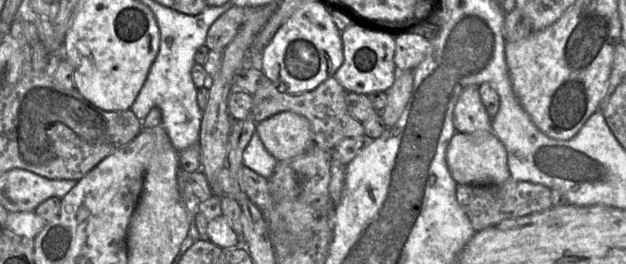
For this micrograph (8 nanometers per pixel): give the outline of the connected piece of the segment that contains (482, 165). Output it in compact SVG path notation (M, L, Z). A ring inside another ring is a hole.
M457 131L448 145L446 162L457 184L501 184L511 178L507 151L493 131L478 131L469 134Z

